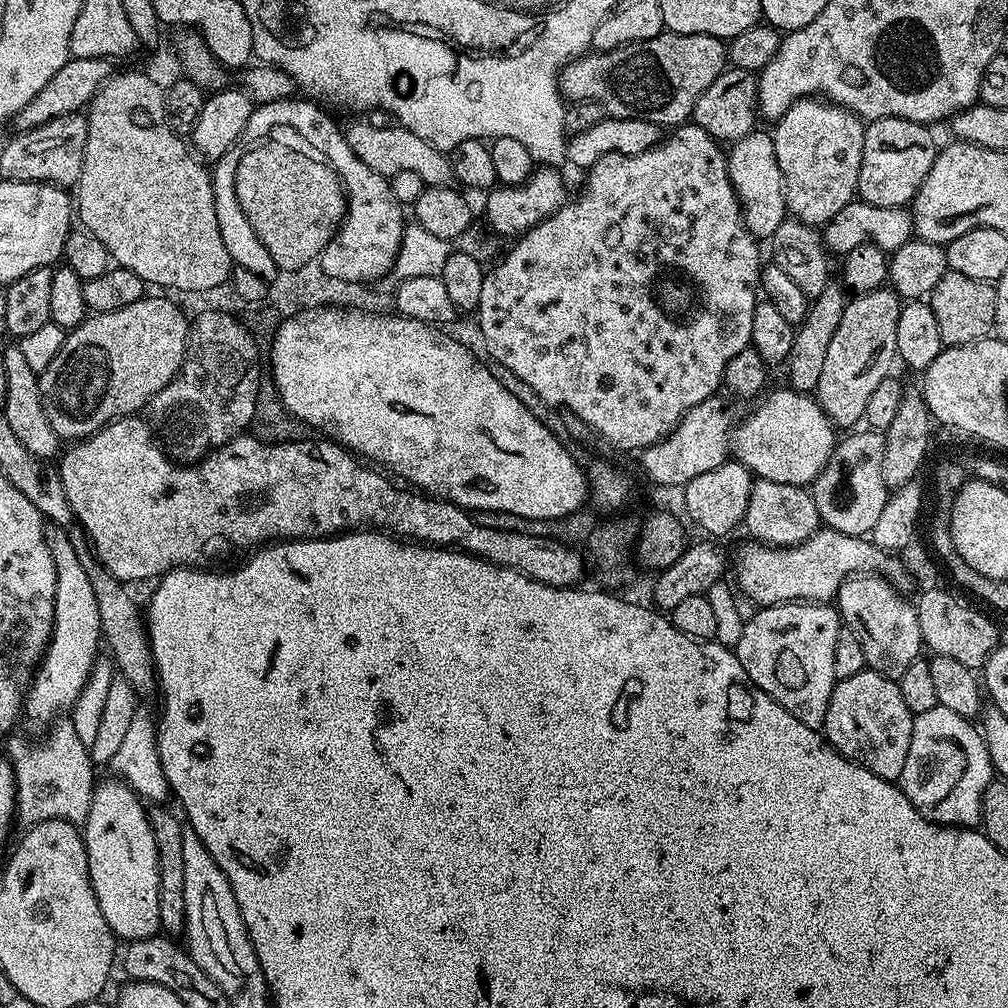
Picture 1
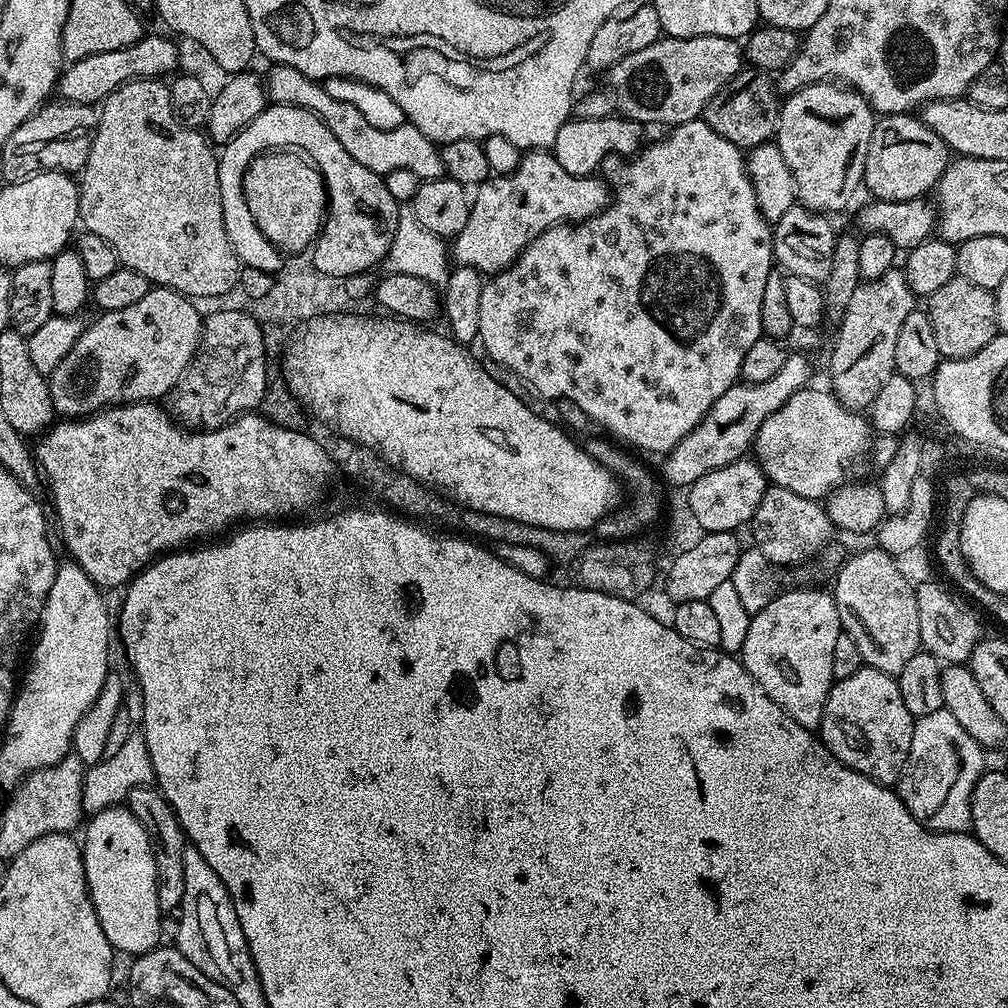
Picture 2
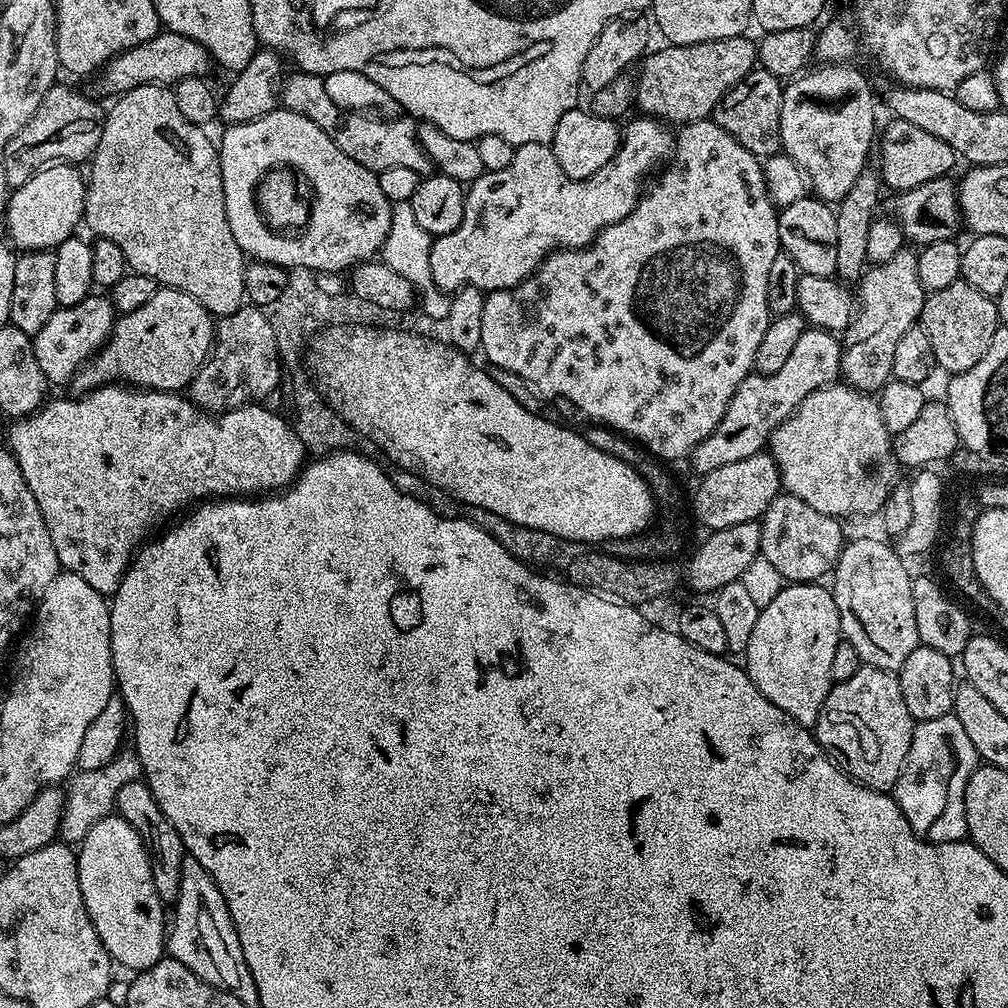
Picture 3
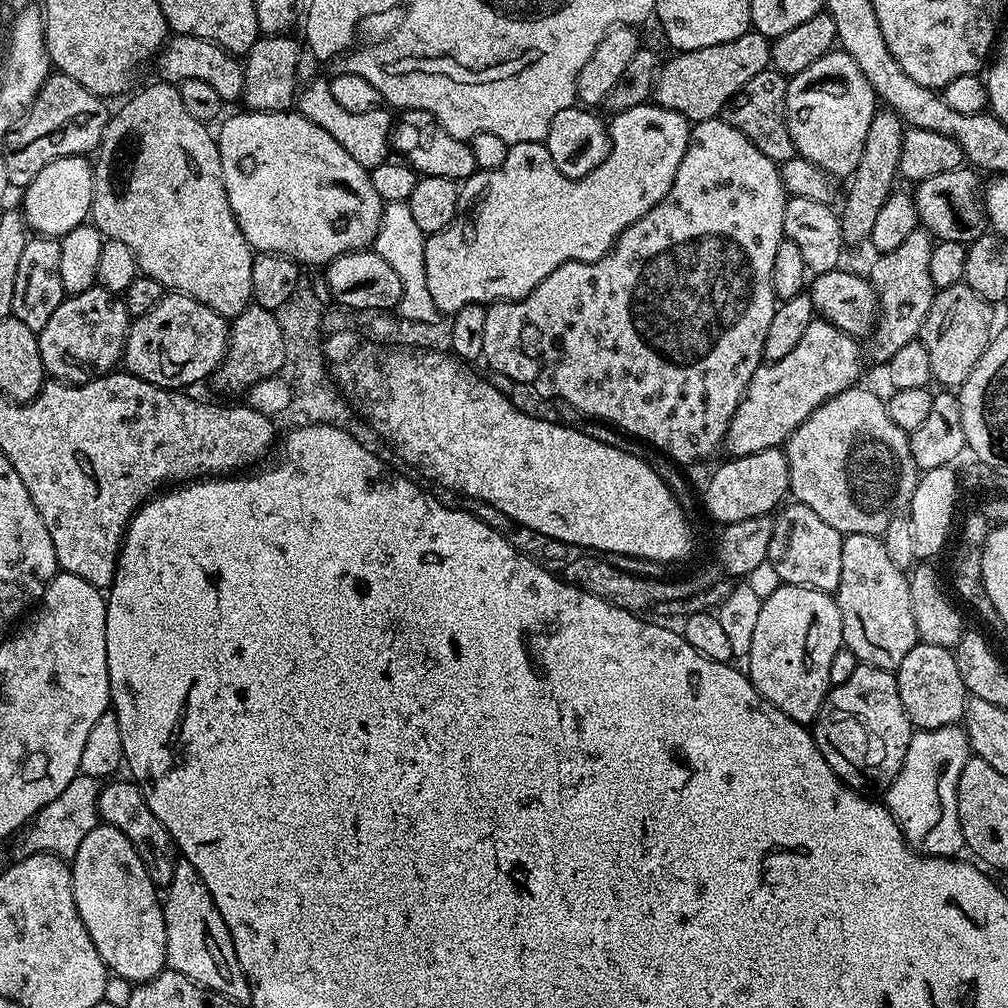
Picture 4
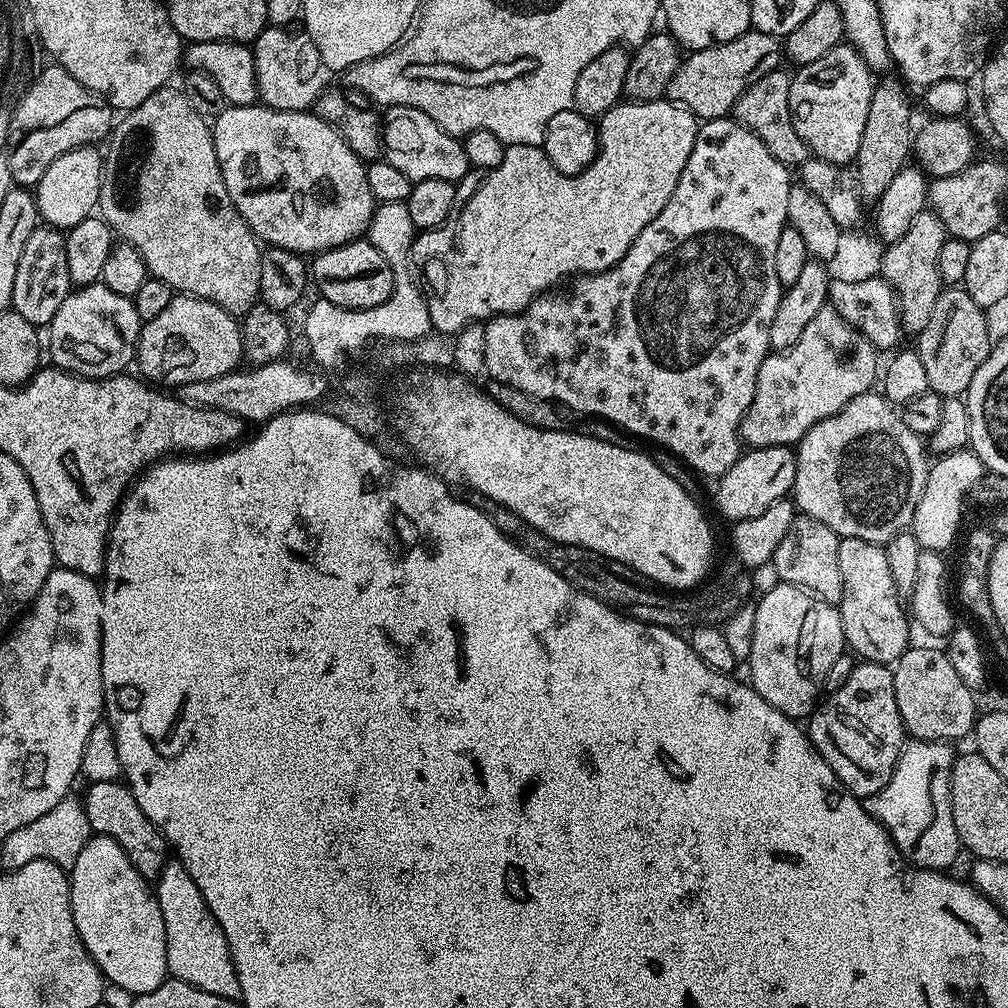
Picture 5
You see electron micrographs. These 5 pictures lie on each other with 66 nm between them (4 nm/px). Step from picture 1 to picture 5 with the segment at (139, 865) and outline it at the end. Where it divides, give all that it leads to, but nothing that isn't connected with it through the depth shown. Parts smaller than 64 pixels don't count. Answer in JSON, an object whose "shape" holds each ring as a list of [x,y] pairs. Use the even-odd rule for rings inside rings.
{"shape":[[[93,834],[86,846],[82,846],[82,854],[78,854],[78,862],[70,870],[70,883],[74,926],[105,981],[122,986],[122,990],[131,992],[133,997],[158,990],[158,986],[162,986],[170,976],[166,962],[166,930],[162,922],[162,910],[149,881],[138,874],[130,858],[126,858],[126,850],[122,850],[113,836]]]}

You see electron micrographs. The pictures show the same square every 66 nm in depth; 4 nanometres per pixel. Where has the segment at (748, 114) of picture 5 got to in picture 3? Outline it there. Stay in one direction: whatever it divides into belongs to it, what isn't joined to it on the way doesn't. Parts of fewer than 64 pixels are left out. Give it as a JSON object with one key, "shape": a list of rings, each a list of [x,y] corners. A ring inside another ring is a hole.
{"shape":[[[757,66],[716,103],[711,119],[715,120],[718,126],[722,126],[722,130],[726,130],[730,138],[742,142],[742,146],[746,146],[750,154],[761,158],[775,156],[781,151],[780,115],[783,97],[781,77]]]}

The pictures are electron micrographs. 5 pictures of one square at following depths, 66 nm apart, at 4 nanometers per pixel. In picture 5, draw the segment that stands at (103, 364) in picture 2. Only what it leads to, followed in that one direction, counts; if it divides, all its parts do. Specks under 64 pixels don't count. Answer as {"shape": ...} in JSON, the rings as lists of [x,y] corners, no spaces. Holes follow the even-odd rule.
{"shape":[[[183,294],[173,295],[170,306],[166,306],[158,318],[150,318],[140,325],[135,363],[140,364],[139,375],[153,385],[179,386],[190,382],[206,382],[237,371],[243,360],[241,321],[209,300]]]}

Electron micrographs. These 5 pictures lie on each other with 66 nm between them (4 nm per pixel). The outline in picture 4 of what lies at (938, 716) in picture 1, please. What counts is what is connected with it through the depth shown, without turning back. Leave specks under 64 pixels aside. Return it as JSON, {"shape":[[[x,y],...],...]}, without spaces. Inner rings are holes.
{"shape":[[[963,727],[921,728],[913,731],[902,770],[883,793],[888,813],[904,831],[904,841],[922,856],[943,854],[949,858],[964,848],[958,822],[958,774],[970,755],[968,736]]]}

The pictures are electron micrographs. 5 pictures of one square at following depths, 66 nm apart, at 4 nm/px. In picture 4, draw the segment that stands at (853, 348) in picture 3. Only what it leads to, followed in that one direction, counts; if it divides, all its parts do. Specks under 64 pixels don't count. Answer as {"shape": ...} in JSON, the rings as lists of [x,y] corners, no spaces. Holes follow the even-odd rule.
{"shape":[[[923,230],[911,232],[896,249],[879,253],[872,269],[866,272],[867,279],[872,281],[872,289],[876,291],[878,305],[876,326],[867,337],[866,343],[880,366],[887,365],[888,360],[894,358],[894,353],[906,346],[906,342],[919,337],[926,310],[930,310],[934,295],[930,278],[933,243],[933,237],[929,233]]]}

